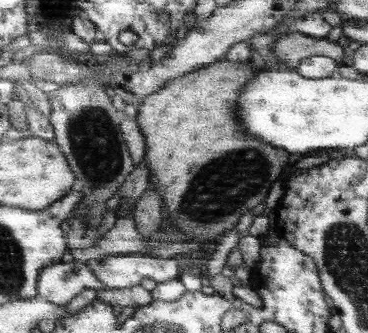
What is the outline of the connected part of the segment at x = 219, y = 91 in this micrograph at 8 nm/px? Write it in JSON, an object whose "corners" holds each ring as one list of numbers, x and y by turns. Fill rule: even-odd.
{"corners":[[221,59,219,62,213,62,211,65,202,67,195,72,171,81,163,90,144,98,142,104,138,107,137,122,139,122,139,127,143,132,143,136,145,136,145,140,147,140,147,155,144,162,147,164,151,173,149,174,150,185,151,188,156,189,156,191,159,191,160,195,162,195,163,210,165,210,169,225,185,234,187,241,199,239,199,237,206,239,205,243,208,245,208,249,215,245,214,241,220,241,228,233,235,230,235,227,239,224,241,217,243,217,245,213,258,211,262,208,265,199,267,199,267,195,269,195,269,191,271,191,271,187,273,187,273,183,279,181,279,179,282,180,291,167,289,164,289,159,291,159,289,152,281,148,271,147,271,145,265,145,265,143,253,139,253,136,241,126,241,120,239,120,239,97,241,97,245,85,247,85,255,75,259,75,259,71,257,73,253,71,245,61,232,63]]}

